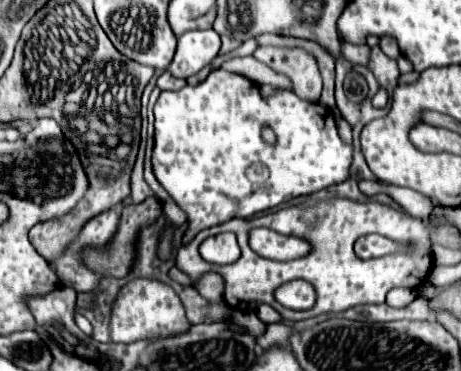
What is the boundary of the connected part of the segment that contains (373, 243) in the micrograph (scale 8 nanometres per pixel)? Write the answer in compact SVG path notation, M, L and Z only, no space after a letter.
M368 234L368 236L362 236L354 244L354 250L360 258L378 258L378 256L398 252L398 244L380 236L380 234Z

